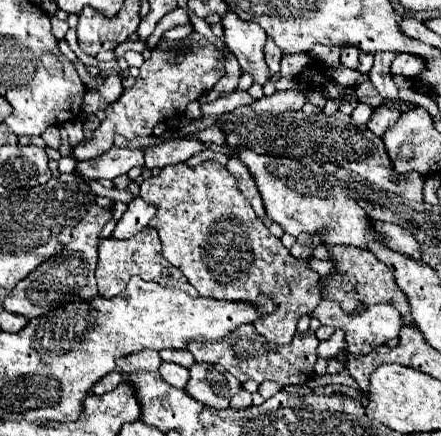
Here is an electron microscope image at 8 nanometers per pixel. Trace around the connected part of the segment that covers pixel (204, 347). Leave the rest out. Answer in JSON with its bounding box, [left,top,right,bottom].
[187,325,319,385]

